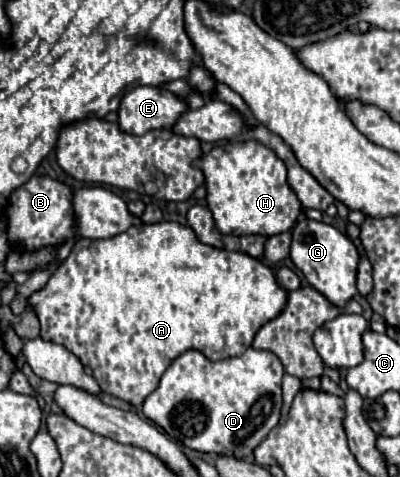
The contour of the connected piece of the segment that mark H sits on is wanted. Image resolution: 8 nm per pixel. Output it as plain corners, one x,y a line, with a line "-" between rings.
234,141
226,147
214,147
210,153
202,155
198,161
194,161
196,167
202,169
206,179
206,199
210,201
210,211
214,215
216,227
224,235
278,235
284,231
290,231
302,211
300,199
290,189
286,181
286,165
284,161
266,145
256,141

